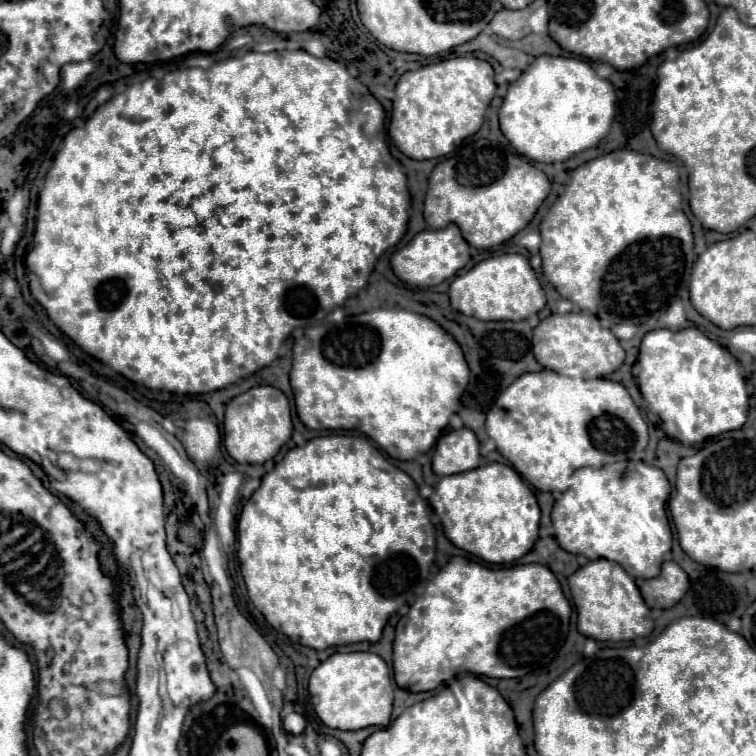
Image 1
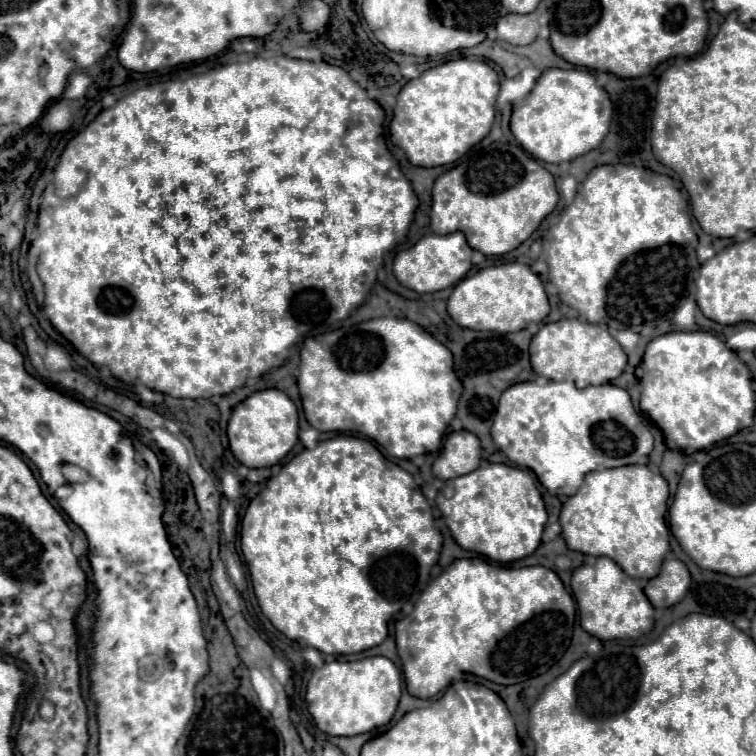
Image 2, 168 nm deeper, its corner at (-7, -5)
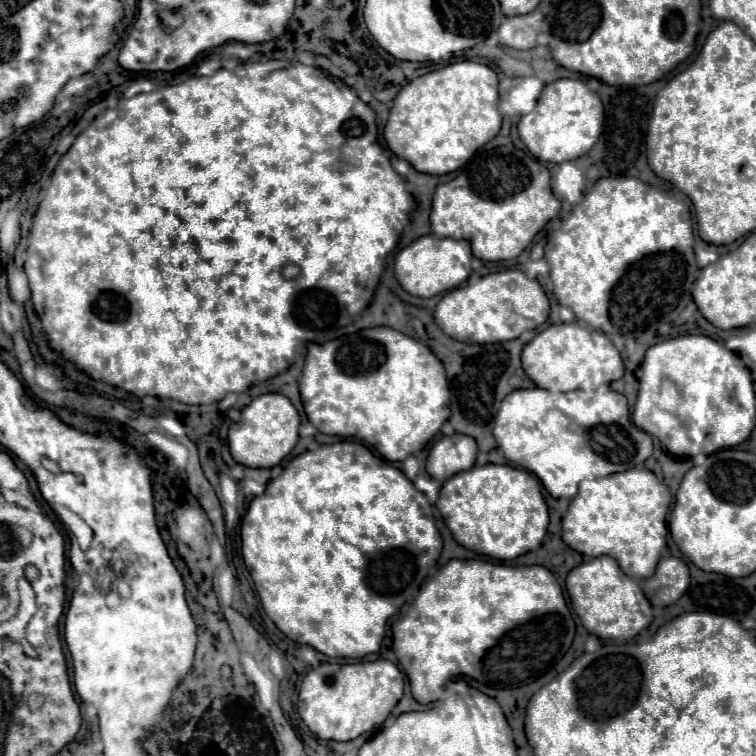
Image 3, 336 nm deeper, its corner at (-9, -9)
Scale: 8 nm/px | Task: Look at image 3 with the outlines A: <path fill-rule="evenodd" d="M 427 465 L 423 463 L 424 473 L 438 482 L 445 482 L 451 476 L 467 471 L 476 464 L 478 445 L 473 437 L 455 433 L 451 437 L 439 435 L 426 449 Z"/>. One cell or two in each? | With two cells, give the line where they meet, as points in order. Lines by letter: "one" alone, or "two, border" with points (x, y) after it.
A: one

